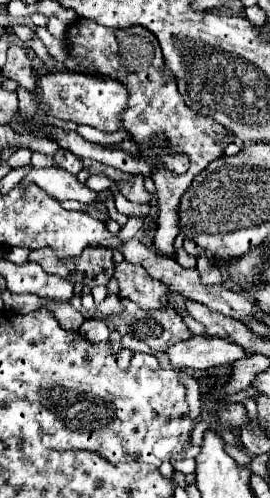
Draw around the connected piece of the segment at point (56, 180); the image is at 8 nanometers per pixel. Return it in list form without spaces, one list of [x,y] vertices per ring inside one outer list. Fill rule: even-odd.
[[[49,167],[49,169],[33,169],[23,181],[21,185],[39,185],[43,191],[47,191],[51,197],[55,197],[57,201],[65,201],[65,199],[75,199],[83,205],[89,205],[93,201],[97,201],[97,193],[91,191],[85,183],[81,183],[77,179],[77,175],[61,169],[61,167]]]

